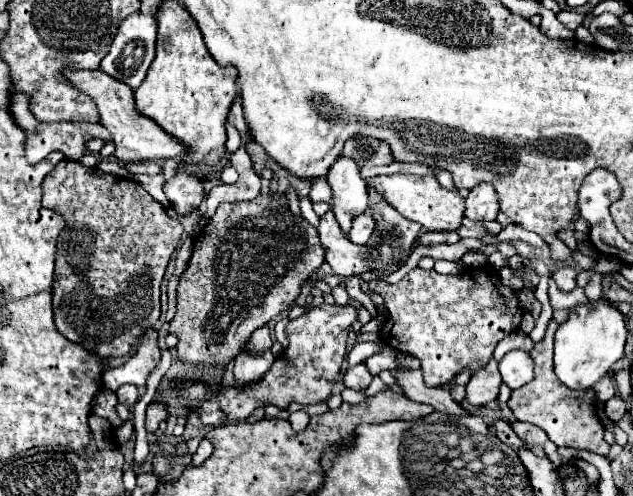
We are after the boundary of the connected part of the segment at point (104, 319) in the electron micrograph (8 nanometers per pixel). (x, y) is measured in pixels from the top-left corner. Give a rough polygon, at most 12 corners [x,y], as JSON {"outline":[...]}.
{"outline":[[45,177],[57,331],[101,359],[159,319],[181,239],[139,183]]}

